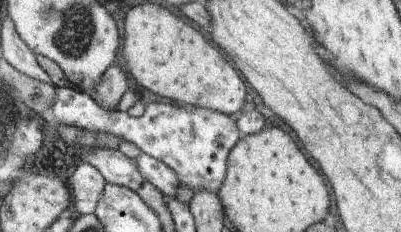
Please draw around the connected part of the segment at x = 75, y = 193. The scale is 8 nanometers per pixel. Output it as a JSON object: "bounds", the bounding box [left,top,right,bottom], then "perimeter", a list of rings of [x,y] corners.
{"bounds":[69,160,107,216],"perimeter":[[[83,160],[77,163],[76,170],[69,181],[77,216],[96,212],[107,183],[101,171],[91,163]]]}

